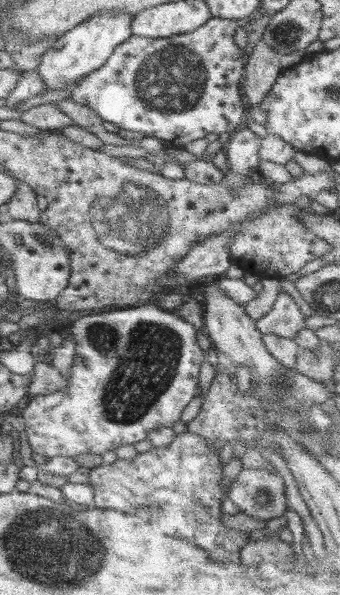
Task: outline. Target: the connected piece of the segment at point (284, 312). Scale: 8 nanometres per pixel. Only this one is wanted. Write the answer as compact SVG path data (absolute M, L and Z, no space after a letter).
M280 290L272 307L255 321L255 328L261 334L271 333L292 340L296 332L306 328L305 318L292 298Z

